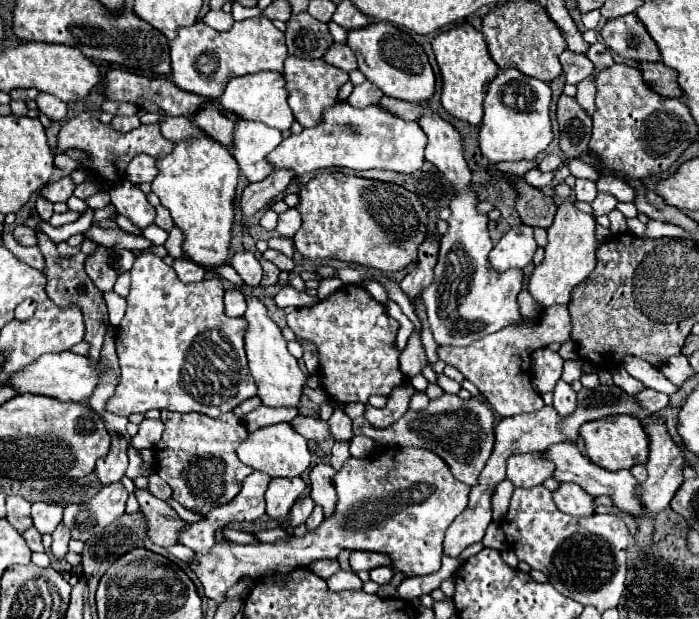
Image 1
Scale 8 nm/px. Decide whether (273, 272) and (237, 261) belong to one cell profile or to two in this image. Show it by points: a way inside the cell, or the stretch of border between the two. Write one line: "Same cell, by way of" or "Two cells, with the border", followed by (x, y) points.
Two cells, with the border (260, 261), (262, 267), (262, 279), (260, 282), (260, 289)

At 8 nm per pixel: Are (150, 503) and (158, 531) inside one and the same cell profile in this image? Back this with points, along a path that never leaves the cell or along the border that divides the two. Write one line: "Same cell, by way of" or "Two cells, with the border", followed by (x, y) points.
Same cell, by way of (153, 516)

